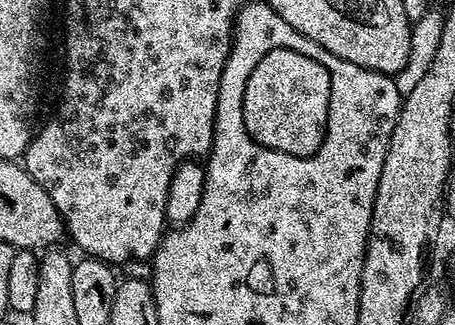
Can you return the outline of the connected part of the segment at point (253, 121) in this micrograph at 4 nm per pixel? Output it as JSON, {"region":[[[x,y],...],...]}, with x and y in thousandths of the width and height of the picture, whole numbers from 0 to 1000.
{"region":[[[589,157],[563,194],[554,231],[545,231],[545,268],[536,268],[536,391],[545,391],[545,415],[563,440],[633,477],[637,495],[686,489],[703,452],[716,449],[716,434],[725,434],[725,348],[734,348],[734,212],[708,175],[681,175],[670,157]]]}

